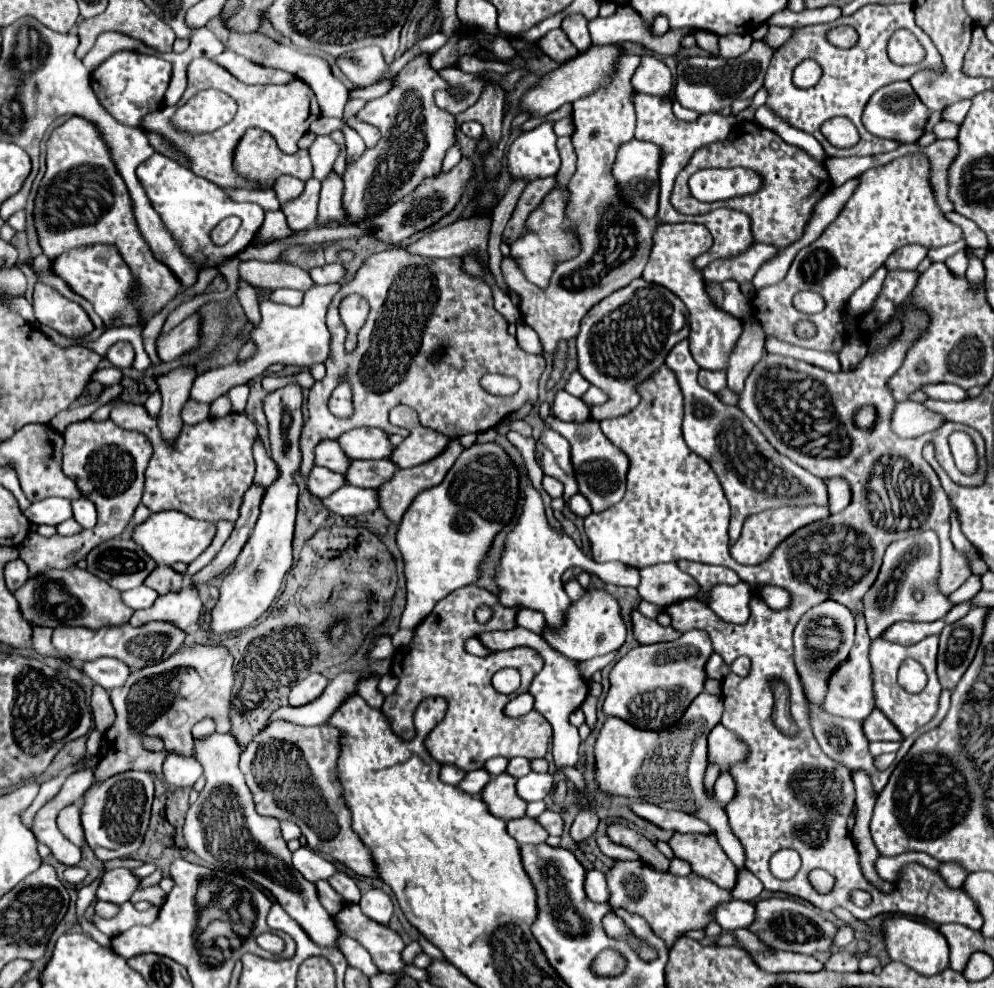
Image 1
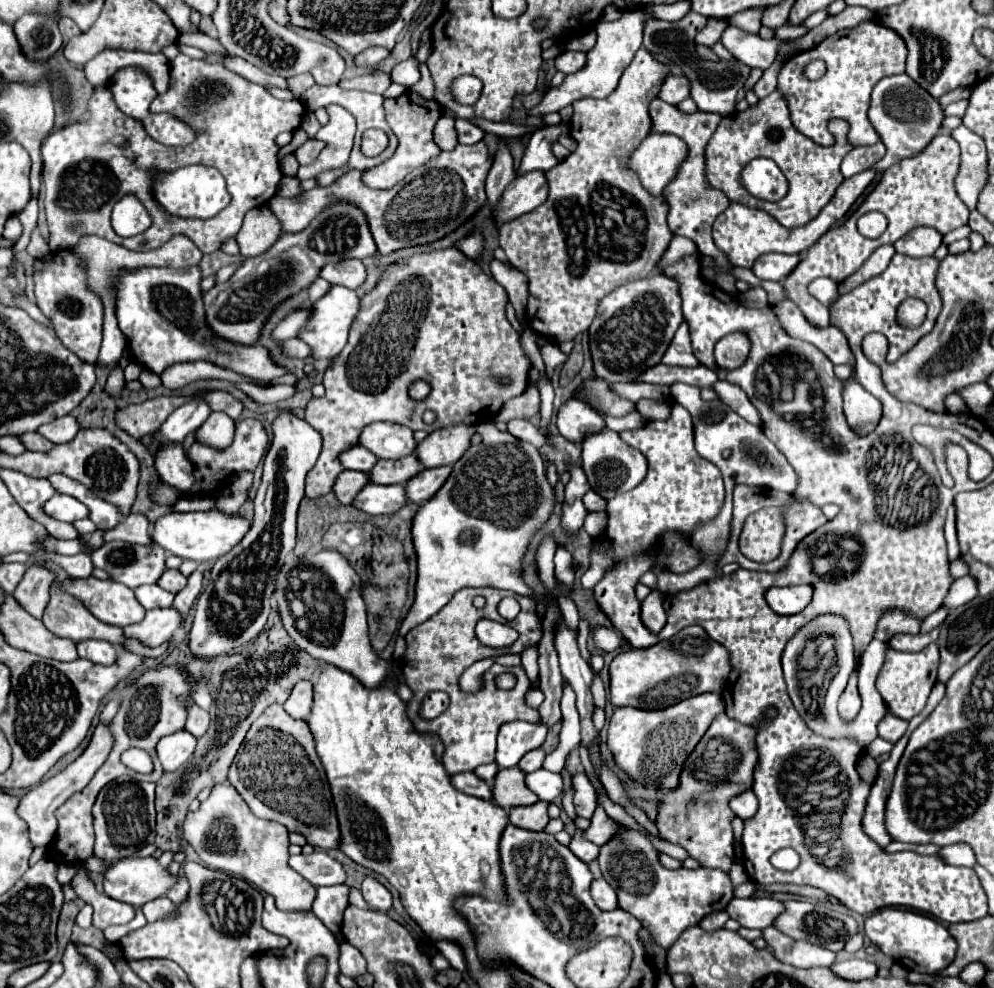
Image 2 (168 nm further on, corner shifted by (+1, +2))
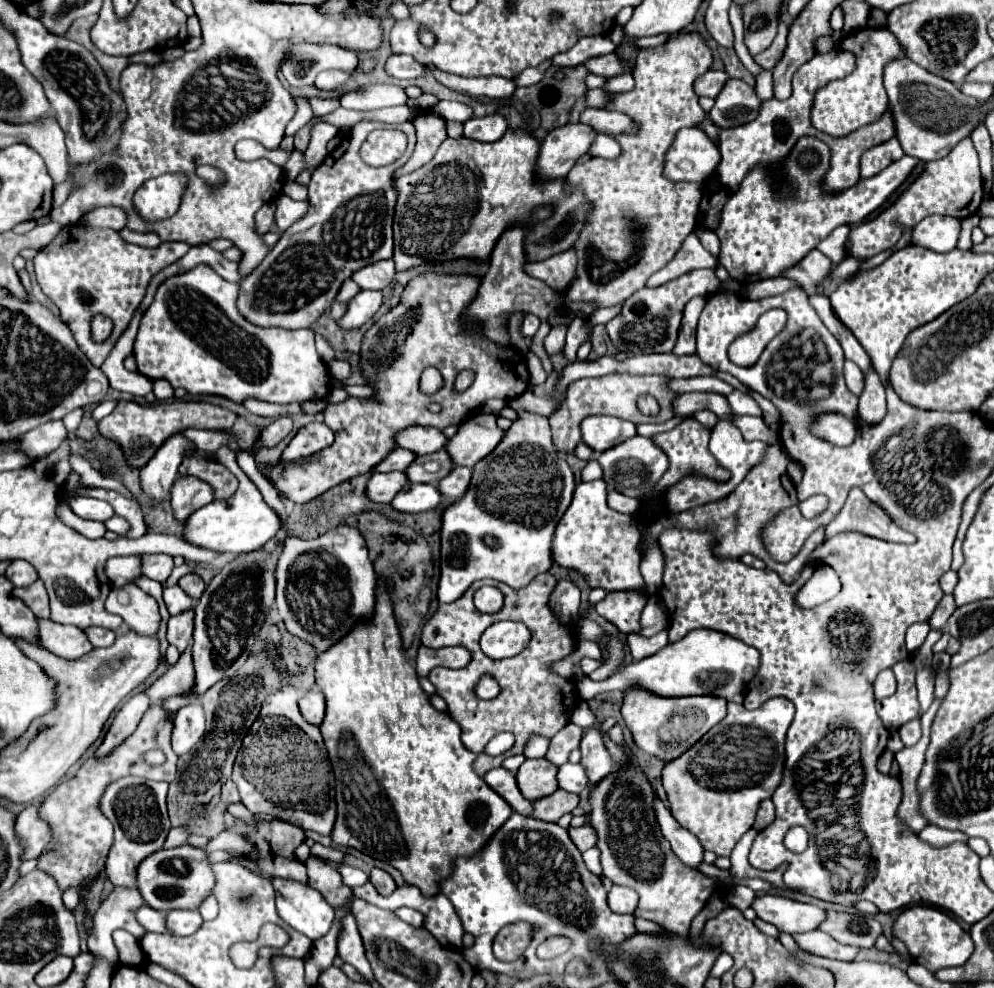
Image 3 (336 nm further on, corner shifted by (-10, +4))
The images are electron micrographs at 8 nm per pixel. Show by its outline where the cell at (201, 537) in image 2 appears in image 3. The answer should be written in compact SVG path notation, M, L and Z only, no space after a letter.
M222 446L216 452L217 460L229 468L237 480L239 488L237 492L227 500L215 500L203 508L199 508L195 514L191 514L185 522L185 540L215 552L229 552L229 554L247 554L253 550L259 550L265 542L277 536L277 532L283 528L281 518L277 512L265 504L261 492L257 486L247 478L247 474L237 466L235 454L228 446Z

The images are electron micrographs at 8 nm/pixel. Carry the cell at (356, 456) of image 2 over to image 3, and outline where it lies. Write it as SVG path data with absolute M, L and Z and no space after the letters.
M407 448L393 450L381 464L375 466L375 472L393 472L393 470L405 470L415 460L415 454Z

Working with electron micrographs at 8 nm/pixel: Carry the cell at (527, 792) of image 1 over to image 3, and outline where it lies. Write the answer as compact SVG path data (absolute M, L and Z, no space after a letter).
M563 764L559 768L557 780L559 780L559 788L573 792L573 794L581 794L583 788L589 786L587 772L585 772L583 764Z

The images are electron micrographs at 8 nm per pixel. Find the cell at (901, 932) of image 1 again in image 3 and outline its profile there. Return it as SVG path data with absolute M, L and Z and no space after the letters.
M918 904L905 908L895 920L893 934L903 940L911 958L931 972L937 972L947 966L961 966L973 954L973 940L969 932L963 930L961 924L947 912L934 906Z

